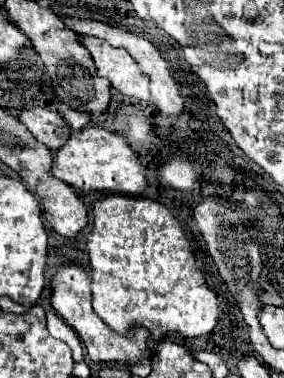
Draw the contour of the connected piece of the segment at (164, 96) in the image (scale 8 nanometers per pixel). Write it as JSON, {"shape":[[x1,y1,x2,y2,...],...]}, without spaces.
{"shape":[[64,17,66,25,70,29,74,29,76,33,82,33,82,35,92,35,92,37,98,37,98,39,104,39,108,41,110,45,114,47,124,47,128,49,128,53,138,61,140,69,150,77,150,93,152,93,152,99,156,103,156,107,166,113,166,115,180,115,184,111,184,97,180,95,178,91,178,83,176,79,172,77,172,71,170,71,170,65,166,63,166,59,160,55,160,51,156,49,154,43,150,43,148,39,142,39,142,37,136,37,134,33,130,31,124,31,124,29,118,29,118,27,112,27,112,25,106,25,106,23,100,23,100,21,92,21,92,19,74,19,74,17]]}

